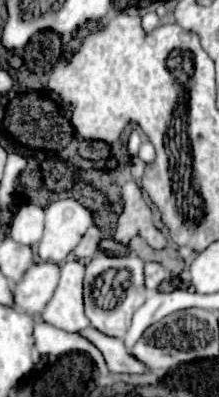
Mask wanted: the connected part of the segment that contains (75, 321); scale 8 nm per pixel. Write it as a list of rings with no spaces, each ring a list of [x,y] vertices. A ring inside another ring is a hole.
[[[68,260],[60,268],[60,284],[42,312],[44,322],[68,332],[84,330],[90,324],[82,306],[82,278],[84,266],[76,260]]]

